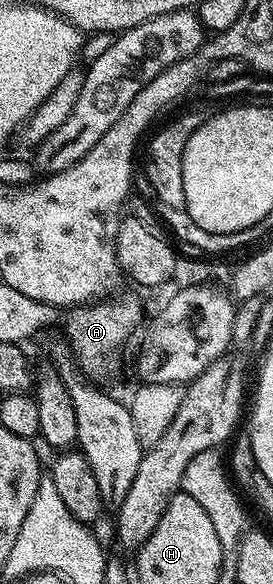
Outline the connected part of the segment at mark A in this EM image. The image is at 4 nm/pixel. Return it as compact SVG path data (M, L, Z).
M116 295L114 298L104 298L86 306L76 306L66 313L62 321L63 328L67 331L65 337L75 362L84 376L92 382L107 380L119 368L119 356L115 351L131 336L131 328L139 324L143 316L143 308L131 296Z

